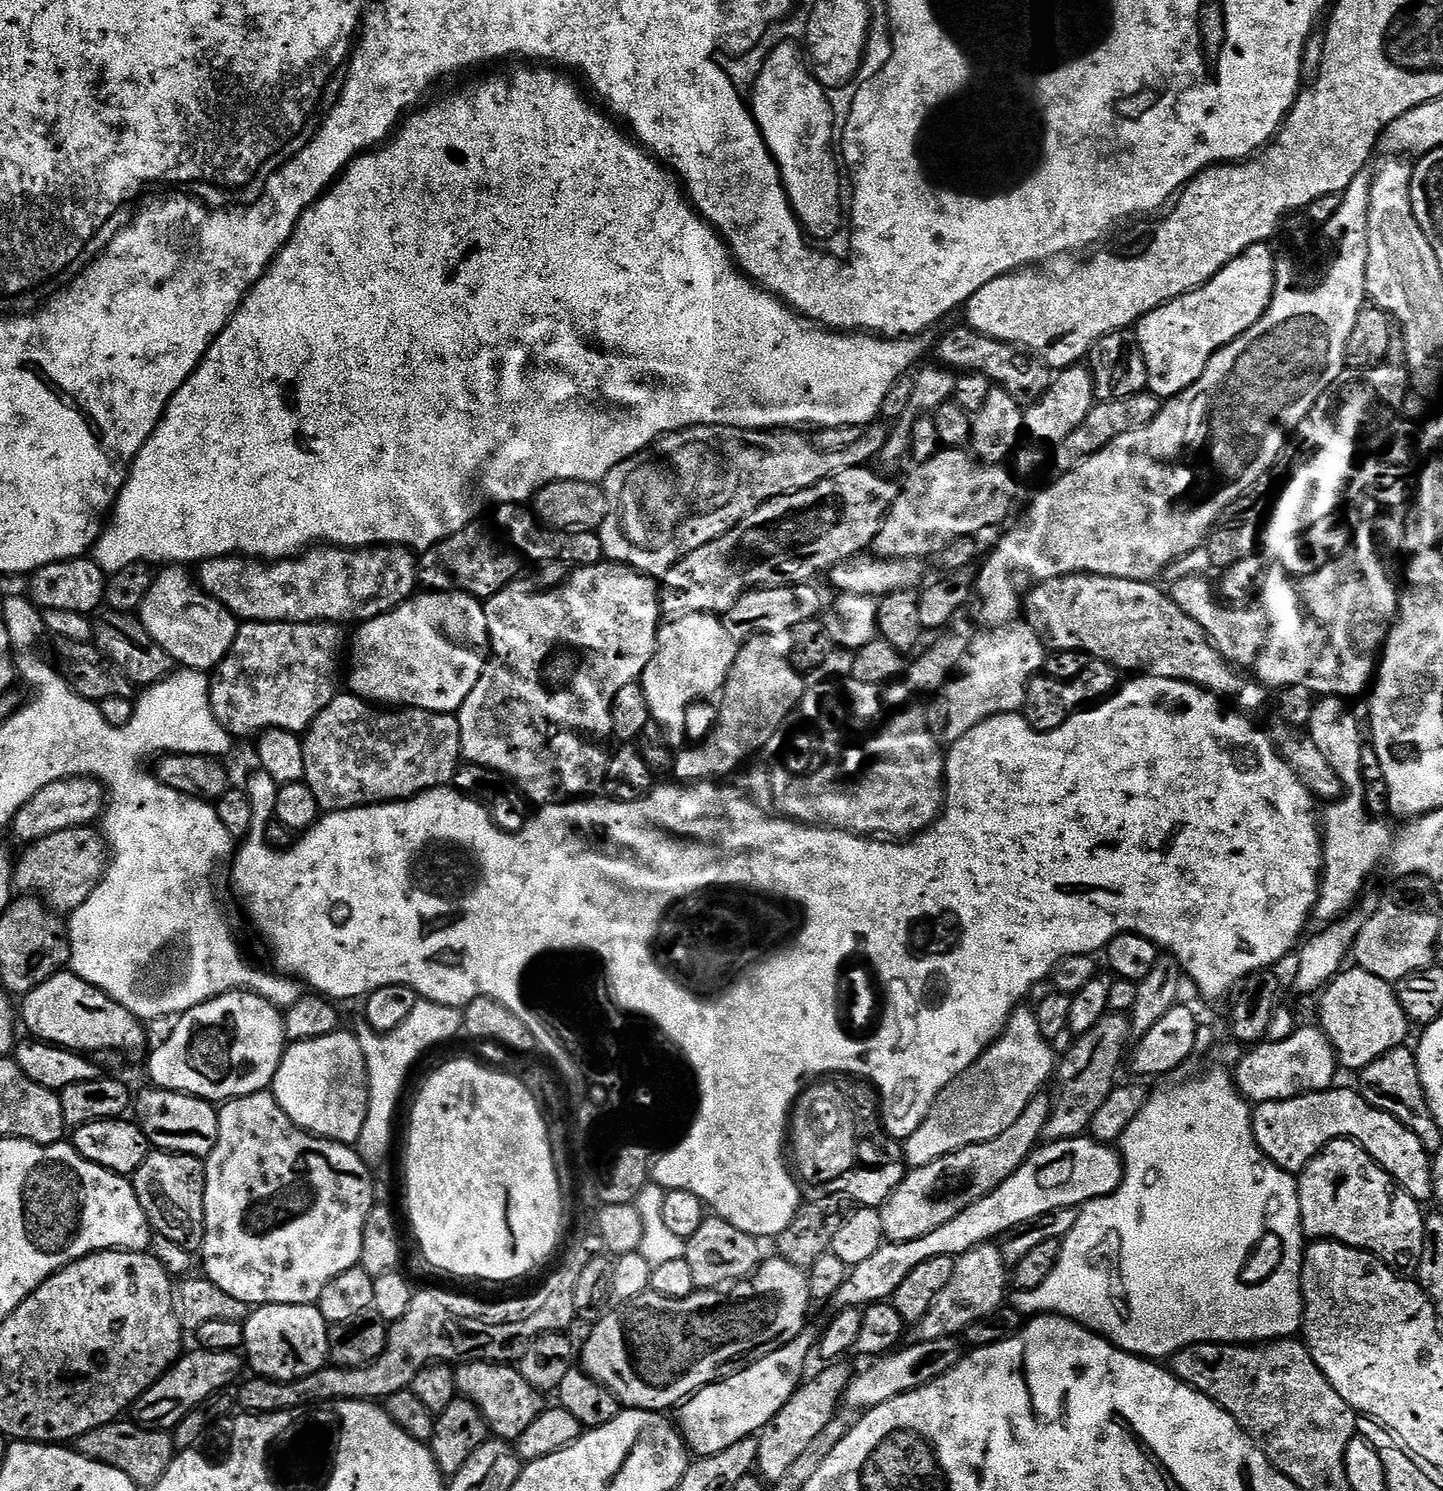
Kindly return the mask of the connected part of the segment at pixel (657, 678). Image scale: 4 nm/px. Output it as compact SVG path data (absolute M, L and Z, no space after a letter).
M695 612L690 616L677 616L669 619L661 627L656 639L656 653L650 660L640 677L638 683L644 689L652 720L660 728L661 733L666 737L666 744L669 749L680 750L685 747L684 731L688 728L688 707L704 700L707 696L715 697L723 693L724 684L728 681L730 670L736 661L736 655L740 653L741 645L726 630L723 619L719 615L707 612Z

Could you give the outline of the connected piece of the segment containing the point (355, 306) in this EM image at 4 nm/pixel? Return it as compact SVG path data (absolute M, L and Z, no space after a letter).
M520 66L520 69L509 80L504 76L488 76L485 80L480 80L477 84L472 84L469 88L464 88L461 92L456 92L453 96L430 105L425 112L417 111L409 115L408 125L406 125L406 120L403 127L379 150L369 150L357 156L344 169L339 181L333 184L311 208L304 211L300 223L296 225L296 233L289 240L288 245L277 254L265 276L245 296L244 303L236 309L236 313L228 321L228 327L222 329L215 342L210 345L196 371L174 394L174 398L168 403L167 410L164 411L164 417L152 431L152 437L145 442L131 468L128 469L128 480L116 498L110 519L101 531L100 539L96 541L94 549L96 564L104 573L111 574L118 570L126 570L126 566L131 564L196 566L205 560L223 556L255 558L261 562L291 560L309 551L313 546L333 548L399 546L422 553L427 548L441 544L445 538L453 536L455 532L461 532L466 525L483 513L480 511L491 500L496 506L528 502L540 489L545 488L547 484L552 484L555 480L603 481L604 477L610 474L610 470L614 470L614 466L624 463L632 456L641 455L645 450L651 449L657 440L669 436L672 432L682 432L685 428L713 424L723 428L751 428L753 430L808 430L808 427L819 430L859 424L868 426L879 417L876 415L884 412L884 403L892 392L892 387L921 363L919 360L923 358L924 351L928 348L924 338L885 338L875 334L845 334L829 330L817 324L815 320L801 316L795 308L789 308L780 297L761 288L752 277L744 275L736 262L736 257L732 254L732 249L728 247L727 240L693 208L692 201L688 199L681 181L657 157L641 147L635 139L629 138L625 129L607 111L597 107L591 99L588 101L580 93L579 86L571 80L573 79L571 75L560 70L547 72L544 68L547 67Z

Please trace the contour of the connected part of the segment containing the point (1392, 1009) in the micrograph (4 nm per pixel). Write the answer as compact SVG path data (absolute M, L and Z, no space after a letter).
M1352 966L1323 989L1320 1000L1319 1027L1328 1035L1337 1061L1353 1070L1366 1067L1390 1050L1401 1047L1408 1036L1410 1021L1402 1010L1396 988L1389 981L1370 974L1365 968Z

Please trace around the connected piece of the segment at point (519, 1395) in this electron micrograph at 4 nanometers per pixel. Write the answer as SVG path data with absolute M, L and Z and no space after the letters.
M473 1360L464 1362L455 1369L456 1390L463 1399L474 1402L488 1420L493 1437L509 1442L520 1439L522 1434L542 1414L546 1407L541 1389L526 1382L524 1373L511 1363L493 1364L490 1360Z

